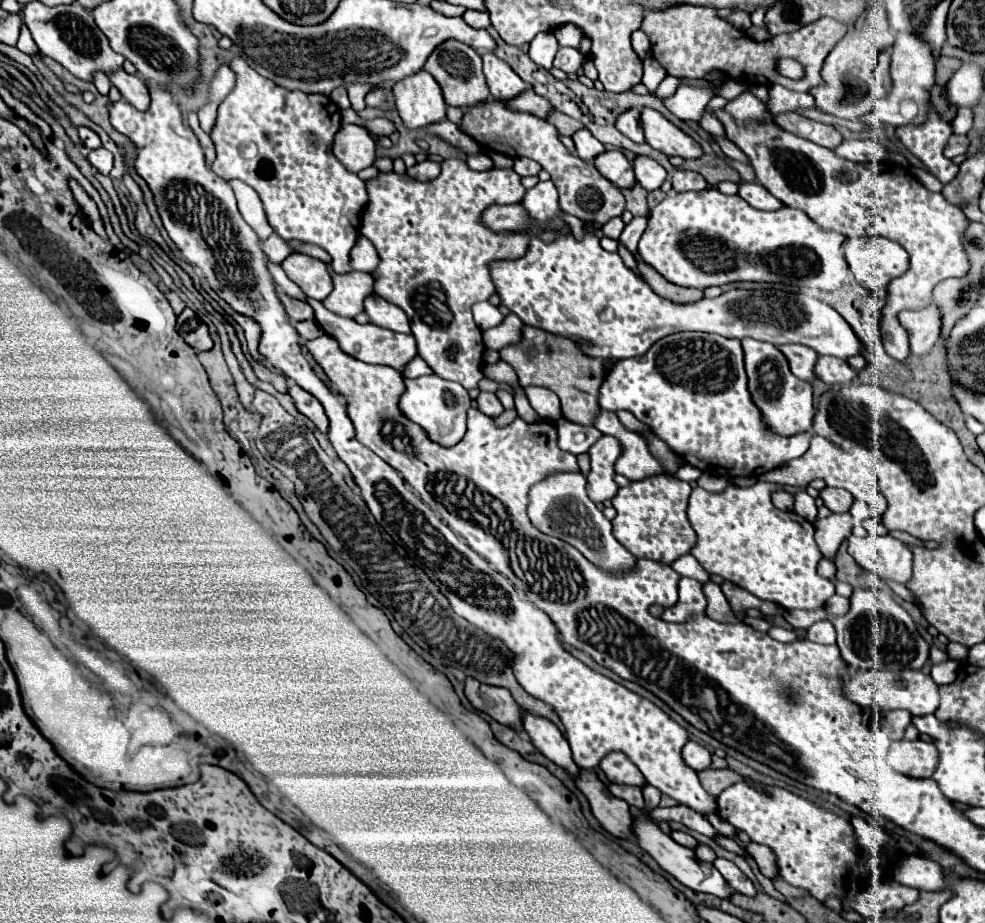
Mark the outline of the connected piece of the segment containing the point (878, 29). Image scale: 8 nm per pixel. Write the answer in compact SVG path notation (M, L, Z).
M874 1L872 7L868 9L868 13L864 15L864 19L860 23L856 23L848 31L848 35L828 55L824 69L822 69L824 85L816 87L812 91L812 95L818 103L818 109L828 115L834 115L838 119L850 119L850 121L856 121L862 115L870 113L874 103L878 101L878 99L870 97L870 93L872 93L870 85L874 83L872 65L876 63L876 55L882 49L892 47L892 43L894 43L894 35L888 29L886 11L878 1Z

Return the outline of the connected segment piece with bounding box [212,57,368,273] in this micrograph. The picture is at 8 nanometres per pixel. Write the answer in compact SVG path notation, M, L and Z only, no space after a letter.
M236 57L230 67L236 71L238 83L218 107L216 127L212 131L212 141L216 145L216 161L212 163L212 171L222 179L240 179L248 183L260 195L268 223L276 235L280 235L284 241L300 239L326 249L332 255L334 271L348 273L348 253L358 237L358 213L368 203L368 189L356 173L346 171L342 163L328 153L332 137L340 129L340 109L330 97L288 91L276 85L274 81L256 73L242 57Z

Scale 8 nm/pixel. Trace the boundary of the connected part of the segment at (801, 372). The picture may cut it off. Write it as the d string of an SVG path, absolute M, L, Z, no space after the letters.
M782 345L780 349L786 355L792 371L798 379L808 381L808 383L818 379L814 369L816 369L816 363L818 363L820 355L814 349L806 347L806 345Z

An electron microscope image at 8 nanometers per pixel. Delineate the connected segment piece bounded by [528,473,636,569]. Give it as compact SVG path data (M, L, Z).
M558 473L530 489L528 515L532 523L546 535L560 537L580 549L592 563L604 569L626 569L636 563L636 557L626 551L612 535L610 521L586 495L586 477L582 473Z

